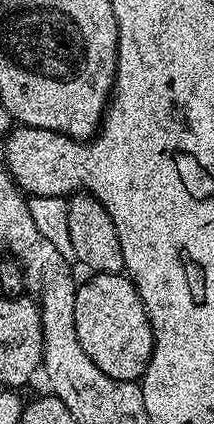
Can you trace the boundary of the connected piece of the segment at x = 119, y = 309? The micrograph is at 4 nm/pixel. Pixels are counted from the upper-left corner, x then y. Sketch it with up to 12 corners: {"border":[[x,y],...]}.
{"border":[[125,273],[75,293],[75,333],[107,377],[136,383],[153,330]]}

